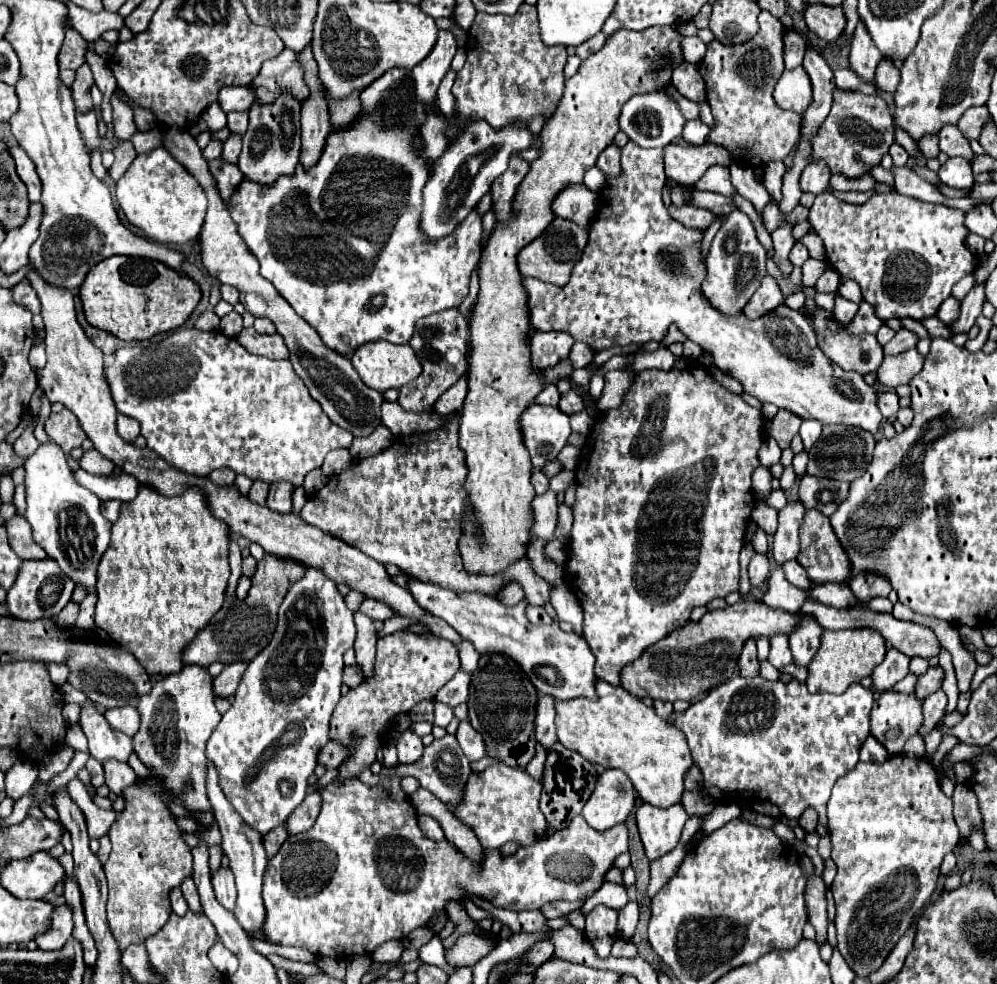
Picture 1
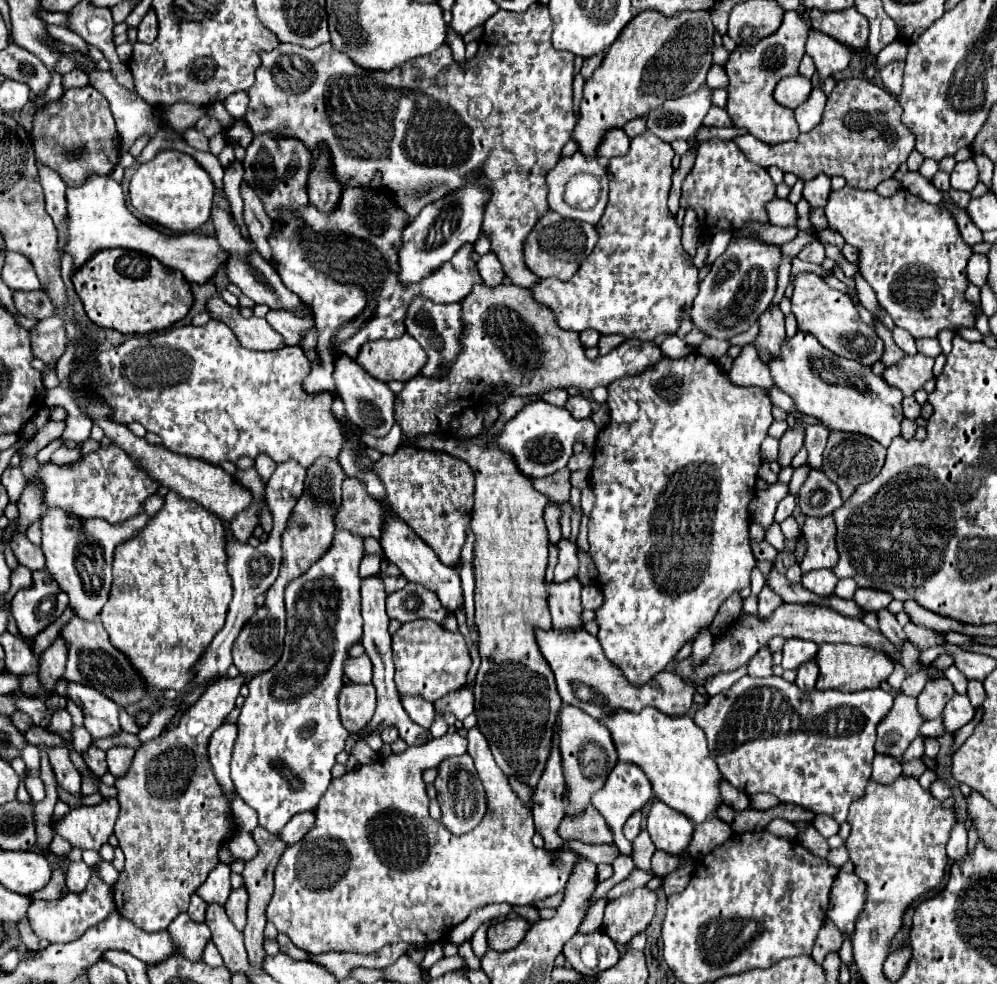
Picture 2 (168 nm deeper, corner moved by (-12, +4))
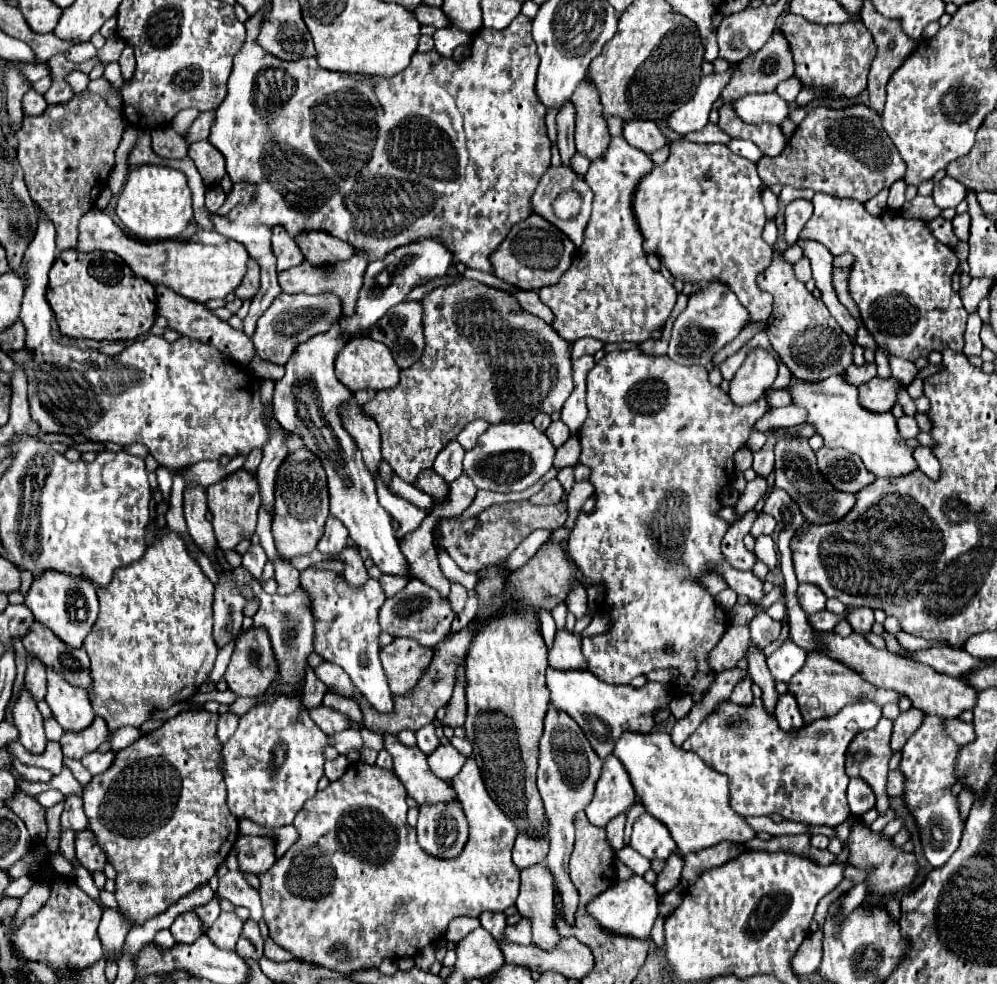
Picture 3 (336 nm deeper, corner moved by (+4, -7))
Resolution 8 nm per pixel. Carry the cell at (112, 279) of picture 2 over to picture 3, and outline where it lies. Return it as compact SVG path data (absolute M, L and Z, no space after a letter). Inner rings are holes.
M74 249L58 255L56 263L50 271L50 283L46 291L46 299L54 309L58 327L62 335L82 337L94 341L128 341L142 337L150 331L156 321L156 289L146 279L134 275L134 271L118 257L106 257L106 253L76 253Z

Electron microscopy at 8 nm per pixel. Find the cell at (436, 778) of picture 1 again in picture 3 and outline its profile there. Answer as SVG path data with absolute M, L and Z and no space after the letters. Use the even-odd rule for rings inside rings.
M460 801L420 805L416 831L418 843L426 853L444 859L458 857L468 839L468 823Z

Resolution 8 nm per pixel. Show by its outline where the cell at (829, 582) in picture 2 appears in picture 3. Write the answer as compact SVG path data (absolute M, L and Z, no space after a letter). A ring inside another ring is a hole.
M810 583L798 585L798 603L806 615L814 615L824 611L826 595L820 591L820 587L812 587Z

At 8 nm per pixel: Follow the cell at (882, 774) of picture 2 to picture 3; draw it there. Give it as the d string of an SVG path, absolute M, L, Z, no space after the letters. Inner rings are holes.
M850 779L848 785L848 805L852 815L864 815L866 811L870 811L876 805L876 797L872 787L868 787L868 783L864 783L864 779Z

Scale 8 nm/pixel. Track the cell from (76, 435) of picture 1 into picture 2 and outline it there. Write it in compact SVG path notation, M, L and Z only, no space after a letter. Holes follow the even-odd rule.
M46 422L40 430L38 430L38 434L20 450L20 456L24 458L24 456L30 456L30 458L34 458L48 442L52 442L54 438L60 438L62 436L62 430L64 430L64 422Z

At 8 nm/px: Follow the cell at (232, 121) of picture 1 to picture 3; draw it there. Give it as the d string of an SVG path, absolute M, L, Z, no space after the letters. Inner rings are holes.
M208 141L192 143L188 147L188 155L194 159L194 163L208 187L218 185L220 179L226 175L224 155L220 155L220 151L216 151L216 147L212 147Z

